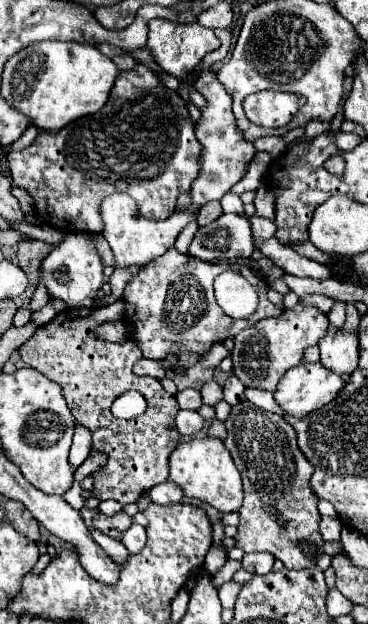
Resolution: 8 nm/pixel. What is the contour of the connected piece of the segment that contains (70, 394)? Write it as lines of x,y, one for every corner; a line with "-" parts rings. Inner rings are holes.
121,300
99,308
79,308
77,312
63,310
49,324
37,328
17,352
29,368
37,368
43,376
61,386
75,424
89,428
95,452
107,454
107,464
91,474
93,496
97,500
133,504
151,486
167,480
167,460
173,448
181,442
181,434
175,426
175,416
179,412
175,398
163,390
157,378
135,376
131,372
133,364
143,356
141,348
131,340
125,340
123,344
111,344
93,336
95,326
121,320
123,310
125,308
-
127,390
137,390
145,396
147,412
131,420
121,420
111,414
111,404

